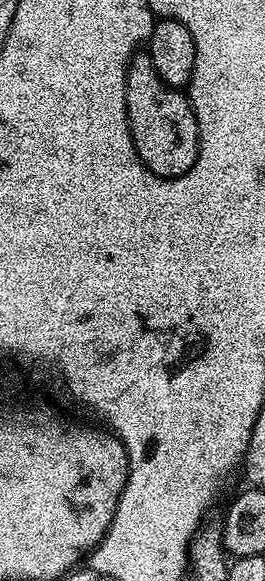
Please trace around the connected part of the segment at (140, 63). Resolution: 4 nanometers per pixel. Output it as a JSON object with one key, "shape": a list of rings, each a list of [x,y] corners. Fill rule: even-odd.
{"shape":[[[145,50],[138,51],[129,61],[125,85],[129,139],[135,142],[138,158],[156,176],[172,178],[187,174],[197,157],[197,119],[188,95],[164,84]]]}

